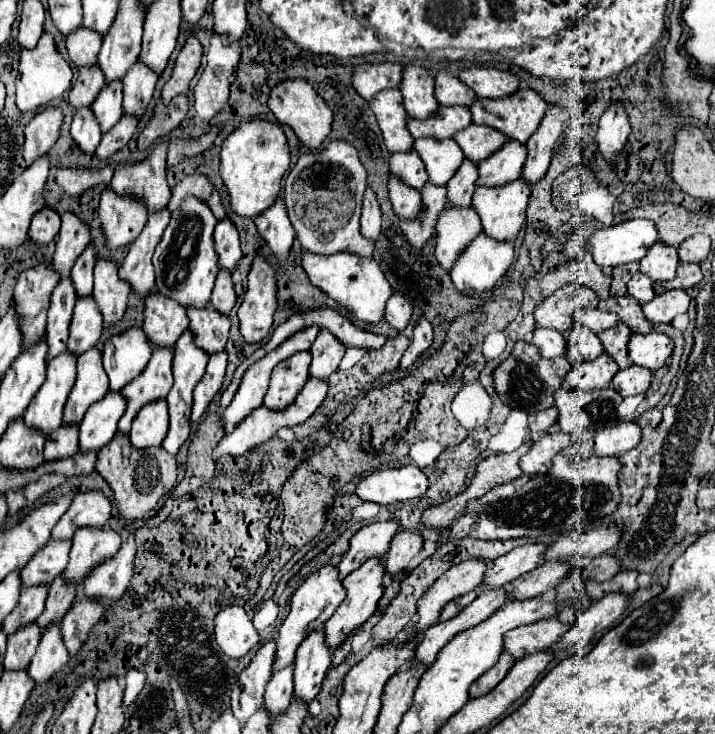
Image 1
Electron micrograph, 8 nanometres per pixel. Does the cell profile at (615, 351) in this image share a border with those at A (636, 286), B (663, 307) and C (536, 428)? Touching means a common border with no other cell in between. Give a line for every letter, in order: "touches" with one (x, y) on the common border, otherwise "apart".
A: apart
B: apart
C: apart

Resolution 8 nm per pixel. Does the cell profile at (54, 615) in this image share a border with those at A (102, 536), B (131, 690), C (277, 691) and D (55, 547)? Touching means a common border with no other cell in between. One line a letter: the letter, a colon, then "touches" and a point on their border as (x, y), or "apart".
A: touches (68, 581)
B: apart
C: apart
D: touches (55, 577)

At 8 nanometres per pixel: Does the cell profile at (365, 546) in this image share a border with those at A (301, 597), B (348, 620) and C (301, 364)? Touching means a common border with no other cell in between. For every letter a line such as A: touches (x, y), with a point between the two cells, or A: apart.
A: touches (338, 572)
B: touches (363, 563)
C: apart

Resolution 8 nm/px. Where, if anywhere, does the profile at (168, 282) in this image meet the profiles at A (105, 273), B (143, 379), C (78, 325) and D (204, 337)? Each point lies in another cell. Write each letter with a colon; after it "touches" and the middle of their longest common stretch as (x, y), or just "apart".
A: apart
B: apart
C: apart
D: touches (197, 306)

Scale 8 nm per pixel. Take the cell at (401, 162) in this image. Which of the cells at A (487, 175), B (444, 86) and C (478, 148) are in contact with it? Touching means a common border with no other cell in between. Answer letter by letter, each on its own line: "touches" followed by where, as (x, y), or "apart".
A: apart
B: apart
C: apart

